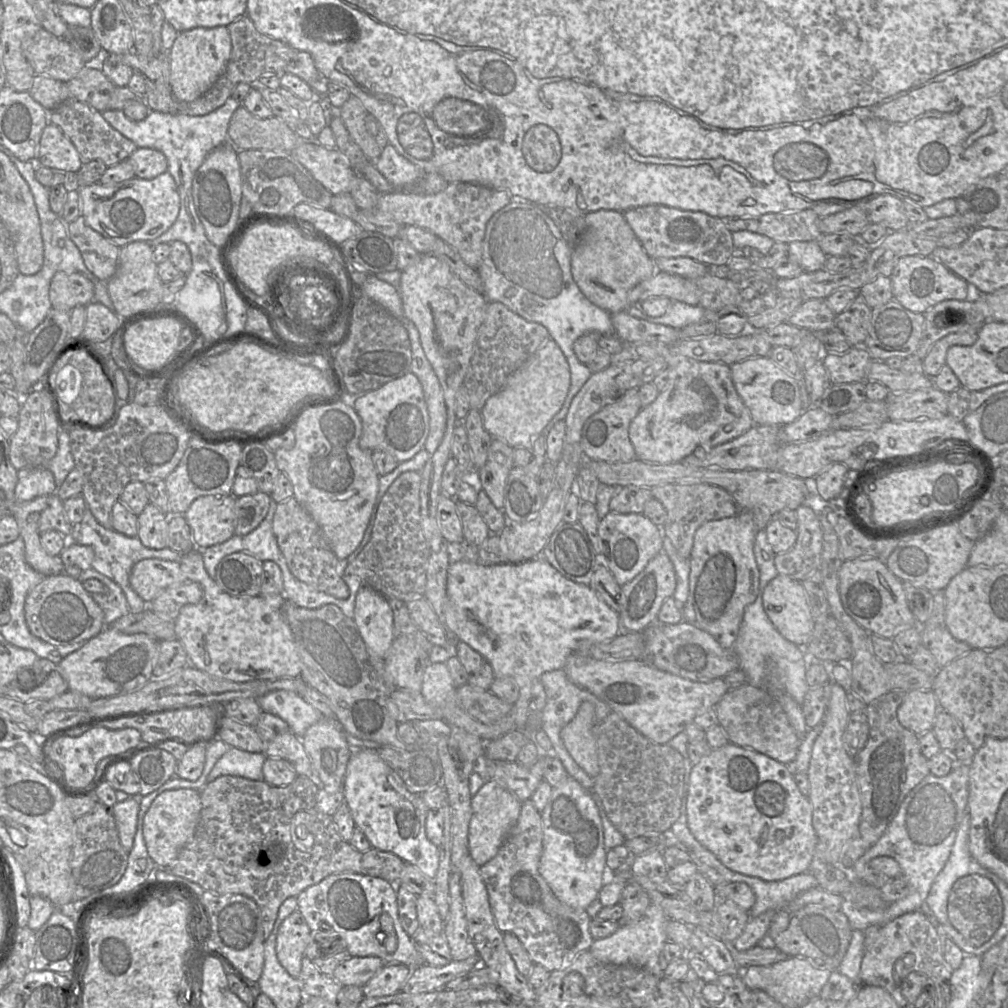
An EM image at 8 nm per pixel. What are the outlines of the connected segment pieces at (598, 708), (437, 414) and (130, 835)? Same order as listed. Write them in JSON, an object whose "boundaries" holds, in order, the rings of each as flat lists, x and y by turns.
{"boundaries":[[[564,669,545,672,538,680,542,684,546,693,546,705,541,712,541,730,549,736,554,748,554,753,561,760,568,776,578,781,585,789,591,790,594,778,596,777,589,776,578,766,567,751,561,739,560,732,561,729,575,717,580,705,583,702,589,702,593,705,596,722,603,721,612,712,612,710,605,702,597,698,594,694,574,684,566,676]],[[407,318,398,320,408,331,412,351,411,373,417,376,422,385,429,414,429,435,420,452,430,450,434,454,442,442,448,418,442,388,425,356,416,326]],[[137,794,125,801,117,802,112,808,120,842,127,853,132,849,138,829,138,813,143,796]]]}

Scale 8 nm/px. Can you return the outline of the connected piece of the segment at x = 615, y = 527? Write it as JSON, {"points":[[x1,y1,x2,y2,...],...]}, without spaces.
{"points":[[610,512,598,524,598,536,592,536,597,565,604,565,623,586,644,570,649,561,663,552,663,530,642,513]]}

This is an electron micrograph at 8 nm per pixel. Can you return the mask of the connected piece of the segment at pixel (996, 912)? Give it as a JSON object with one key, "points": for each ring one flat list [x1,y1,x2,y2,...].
{"points":[[973,874,959,878,948,898,947,915,949,923,971,945,978,946,991,942,991,948,1001,941,998,929,1003,918,1003,902,999,889,989,877]]}

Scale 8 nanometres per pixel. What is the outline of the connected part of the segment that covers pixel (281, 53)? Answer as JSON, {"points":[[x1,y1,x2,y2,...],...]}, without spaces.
{"points":[[247,15,241,16,227,27,231,37,232,50,224,72,206,93,194,101,180,102,175,99,178,113,203,116,215,111,225,104,239,83,255,85,257,80,264,75,281,75,287,72,287,65,298,51,287,43,260,32]]}

